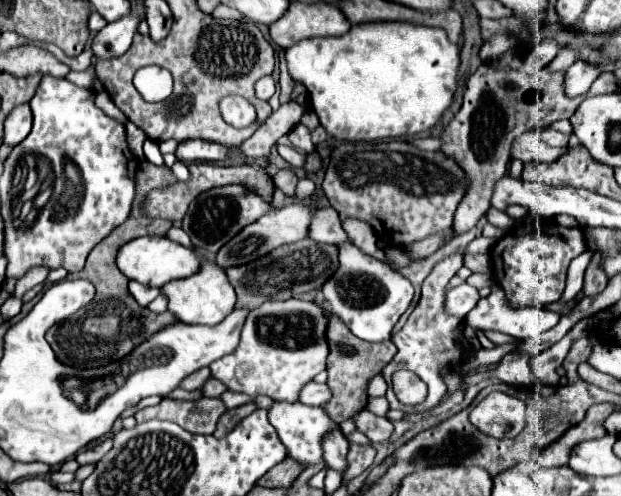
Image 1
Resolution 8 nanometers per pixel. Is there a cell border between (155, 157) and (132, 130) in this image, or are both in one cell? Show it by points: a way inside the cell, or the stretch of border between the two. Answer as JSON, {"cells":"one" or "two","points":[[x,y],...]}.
{"cells":"two","points":[[144,160],[145,156],[143,153],[143,145],[147,139]]}

